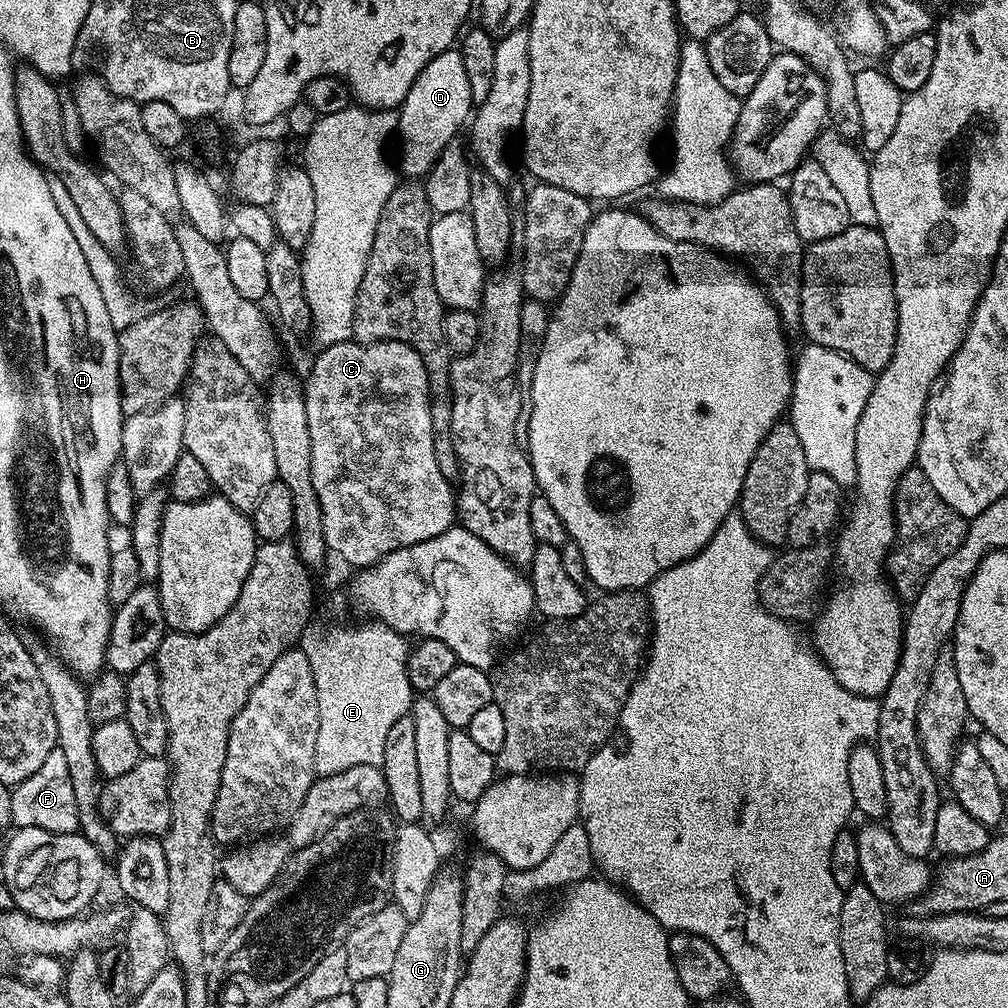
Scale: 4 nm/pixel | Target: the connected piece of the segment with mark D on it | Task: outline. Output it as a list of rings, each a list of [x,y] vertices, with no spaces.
[[[456,46],[447,48],[422,66],[398,110],[396,138],[400,140],[399,171],[408,178],[425,177],[432,171],[434,162],[438,162],[438,154],[446,150],[446,142],[461,135],[460,127],[469,123],[473,112],[470,82],[466,79],[466,68],[462,66],[460,49]]]

